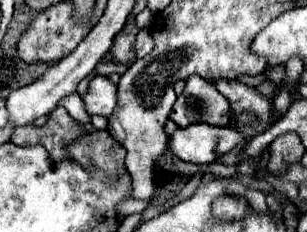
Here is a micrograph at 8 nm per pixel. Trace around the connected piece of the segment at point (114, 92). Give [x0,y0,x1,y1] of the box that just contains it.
[84,76,118,118]

